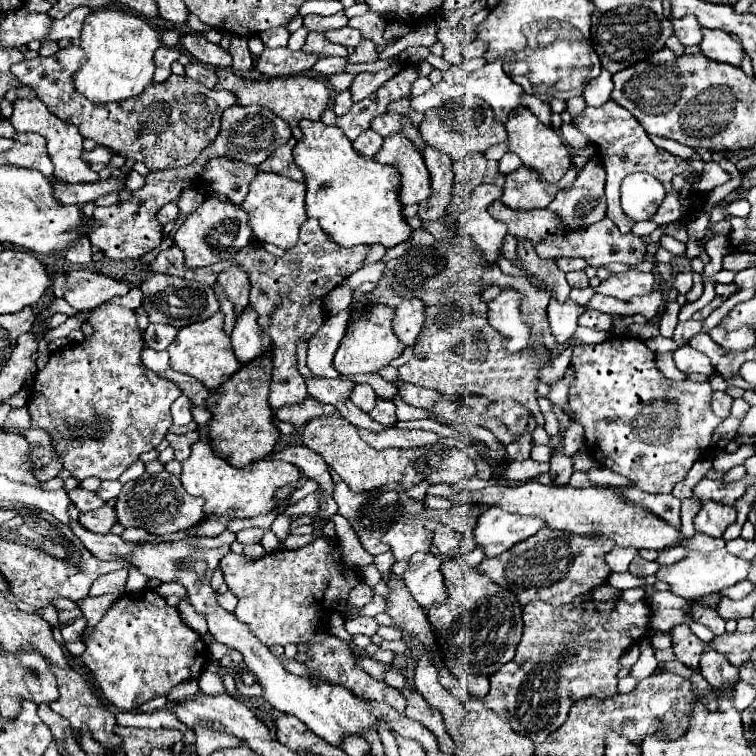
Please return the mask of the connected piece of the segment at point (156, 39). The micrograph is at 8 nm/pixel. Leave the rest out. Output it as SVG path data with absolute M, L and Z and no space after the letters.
M124 10L90 12L80 34L80 48L86 52L86 62L72 76L76 92L80 92L92 104L110 104L140 96L152 82L152 58L160 46L160 34L138 16L132 16Z

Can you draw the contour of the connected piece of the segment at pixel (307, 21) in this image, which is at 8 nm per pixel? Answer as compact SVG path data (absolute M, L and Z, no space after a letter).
M338 12L334 16L316 16L310 14L304 18L304 28L308 32L328 32L328 30L336 30L336 28L344 28L348 24L348 18L344 16L344 12Z

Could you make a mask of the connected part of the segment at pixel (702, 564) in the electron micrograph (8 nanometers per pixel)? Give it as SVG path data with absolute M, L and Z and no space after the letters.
M716 550L716 552L710 552L710 554L688 552L680 562L674 562L670 566L662 566L656 572L656 578L660 582L666 582L670 586L672 594L690 600L690 598L700 598L700 596L714 594L714 592L720 592L724 588L734 586L736 582L740 582L740 580L744 580L748 576L748 570L750 570L748 560L732 556L726 550Z

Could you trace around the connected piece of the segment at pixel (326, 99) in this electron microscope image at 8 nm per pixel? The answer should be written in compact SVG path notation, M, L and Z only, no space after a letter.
M220 68L216 70L218 76L218 84L216 90L230 90L236 98L240 106L248 106L248 104L258 104L264 106L268 110L272 110L276 116L280 116L282 120L288 122L290 130L292 130L292 138L300 138L300 128L298 122L302 118L306 120L320 120L322 112L328 108L330 104L330 90L326 86L324 80L316 80L312 76L286 76L286 78L272 78L272 80L246 80L240 76L234 76L234 72L230 68Z

